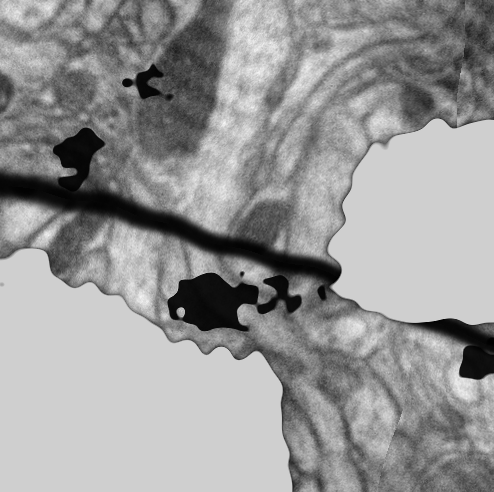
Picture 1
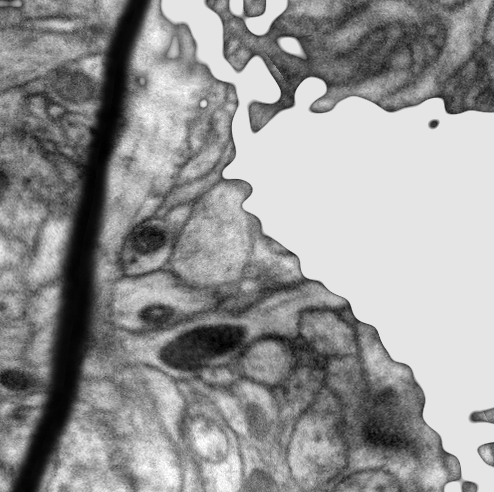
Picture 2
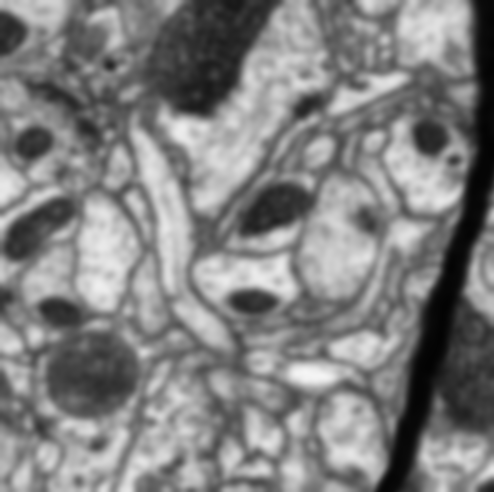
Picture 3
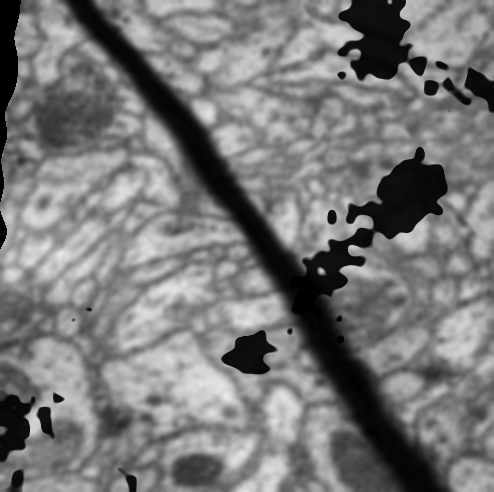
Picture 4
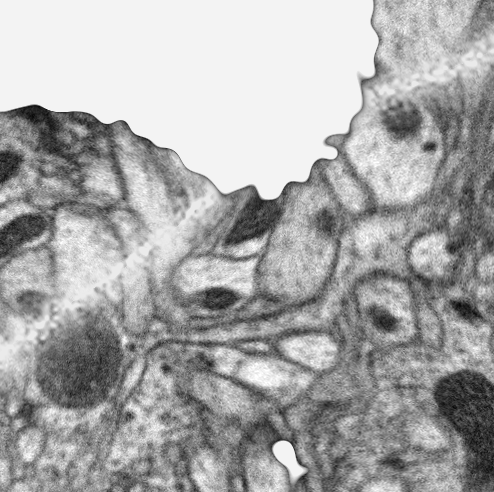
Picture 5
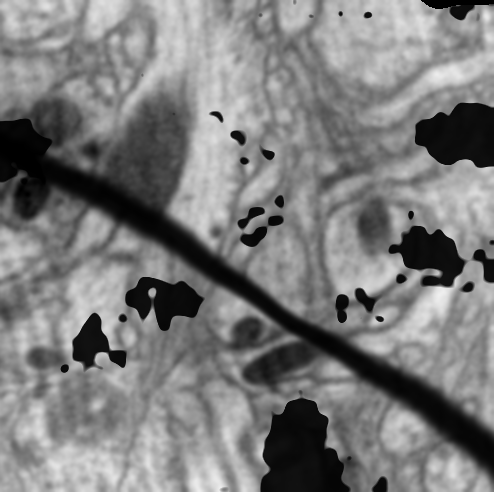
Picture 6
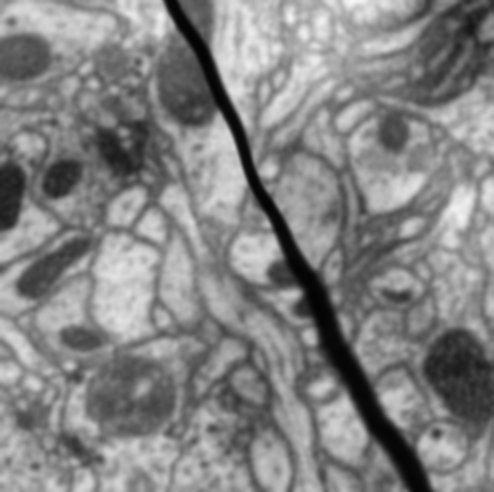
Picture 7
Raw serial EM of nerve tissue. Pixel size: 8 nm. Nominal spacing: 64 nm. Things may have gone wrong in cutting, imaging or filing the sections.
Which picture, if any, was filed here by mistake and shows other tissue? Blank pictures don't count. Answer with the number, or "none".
4

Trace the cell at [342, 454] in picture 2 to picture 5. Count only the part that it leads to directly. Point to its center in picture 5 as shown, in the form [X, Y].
[422, 431]

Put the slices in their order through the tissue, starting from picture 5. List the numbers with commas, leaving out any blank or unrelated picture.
5, 3, 1, 7, 6, 2

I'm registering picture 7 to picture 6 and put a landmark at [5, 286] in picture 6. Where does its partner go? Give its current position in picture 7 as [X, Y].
[30, 261]

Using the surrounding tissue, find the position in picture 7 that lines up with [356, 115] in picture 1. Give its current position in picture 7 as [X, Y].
[335, 134]

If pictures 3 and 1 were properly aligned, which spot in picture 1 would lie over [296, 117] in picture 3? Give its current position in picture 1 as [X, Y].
[266, 112]

